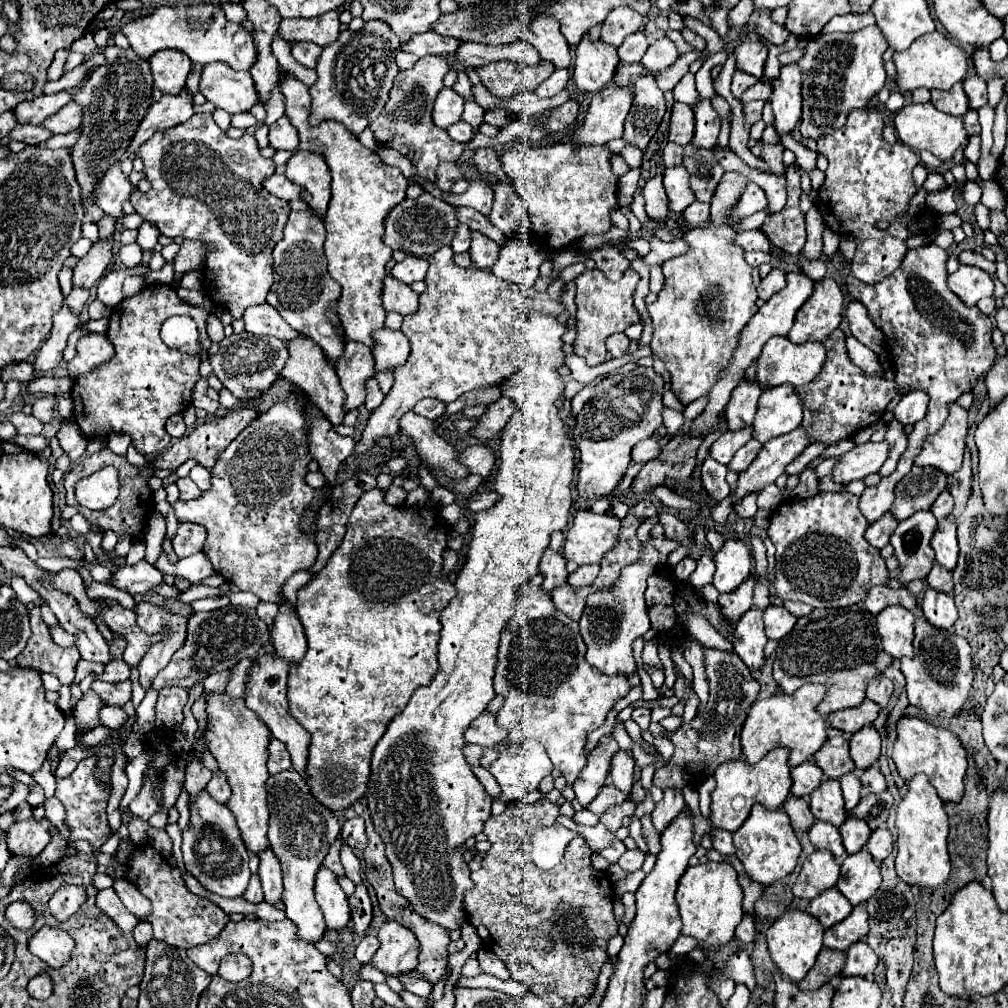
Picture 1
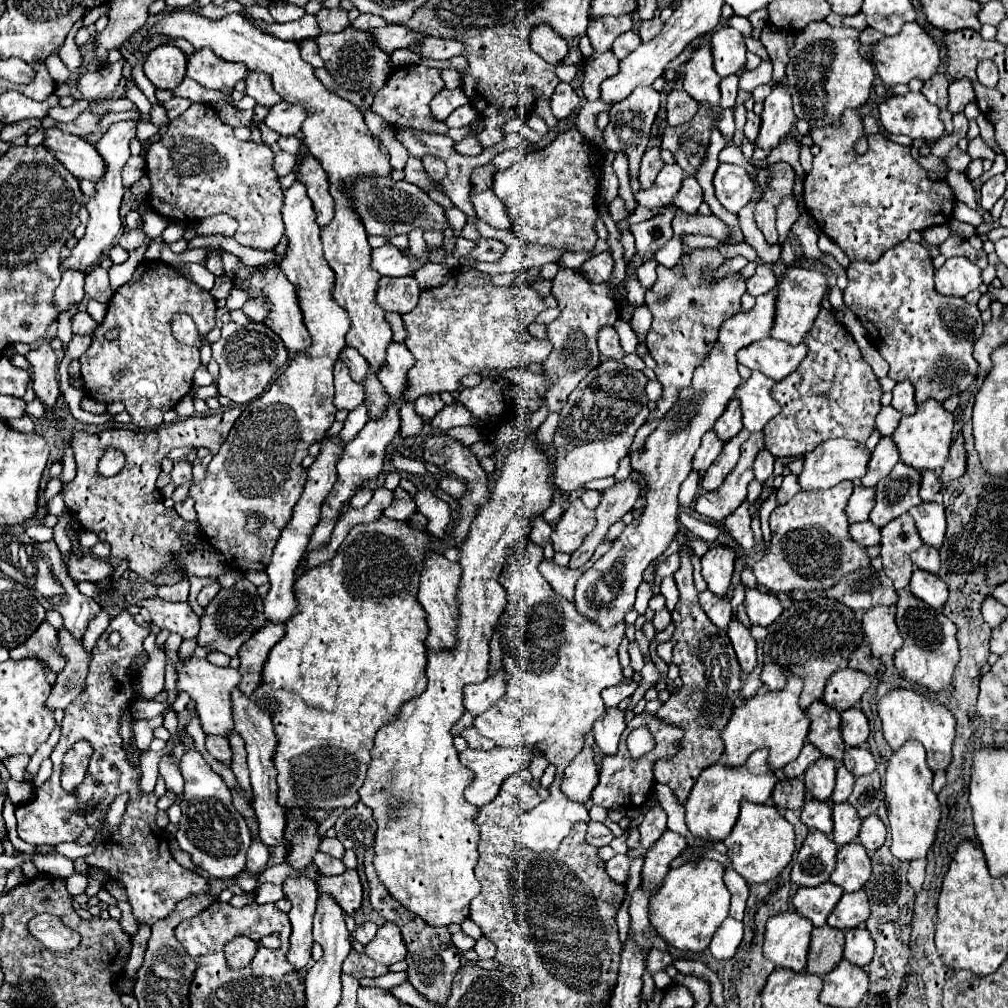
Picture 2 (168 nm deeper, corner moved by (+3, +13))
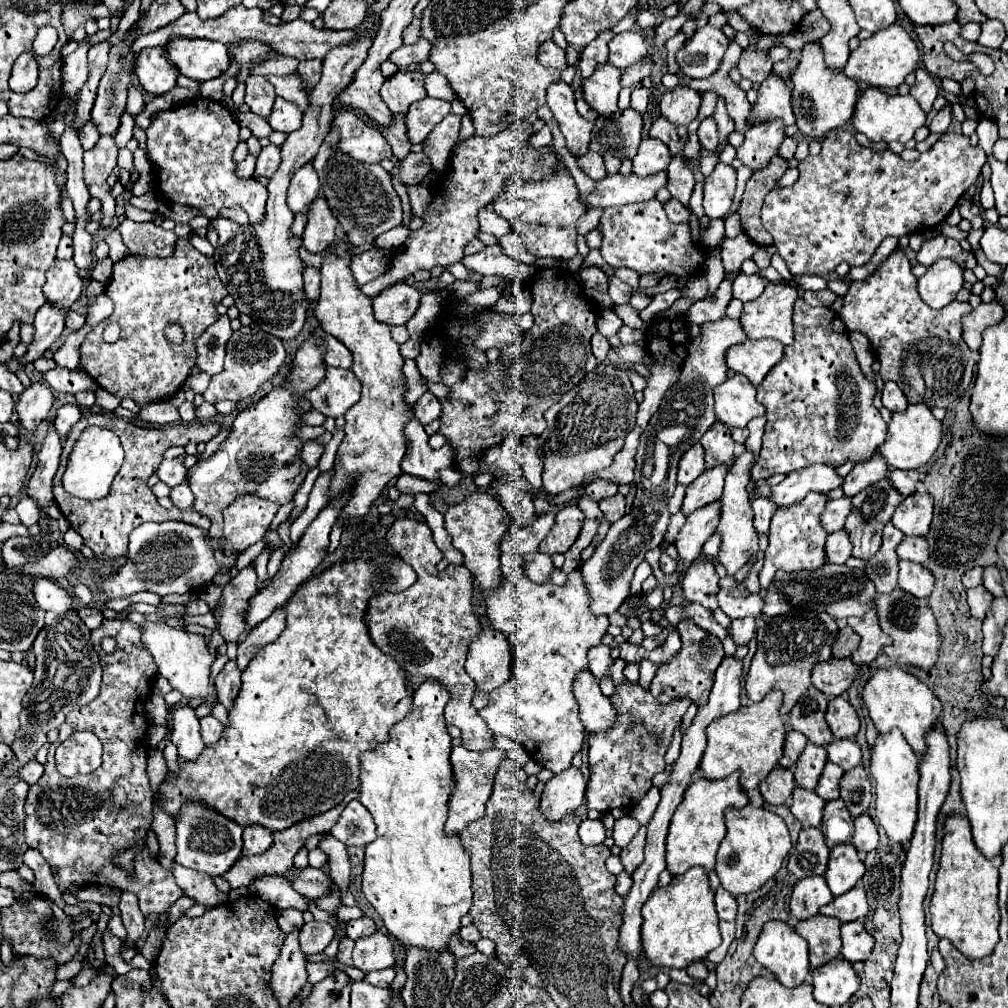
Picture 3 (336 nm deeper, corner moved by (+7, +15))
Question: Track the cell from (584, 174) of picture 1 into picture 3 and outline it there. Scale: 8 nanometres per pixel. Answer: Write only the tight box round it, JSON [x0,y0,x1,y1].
[492,159,586,259]

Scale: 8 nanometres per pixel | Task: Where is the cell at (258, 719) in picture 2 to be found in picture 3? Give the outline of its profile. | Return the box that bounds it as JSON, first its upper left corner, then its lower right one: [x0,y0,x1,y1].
[216,661,240,711]

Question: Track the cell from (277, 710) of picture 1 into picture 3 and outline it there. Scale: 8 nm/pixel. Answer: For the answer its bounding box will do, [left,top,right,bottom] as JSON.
[238,609,286,671]

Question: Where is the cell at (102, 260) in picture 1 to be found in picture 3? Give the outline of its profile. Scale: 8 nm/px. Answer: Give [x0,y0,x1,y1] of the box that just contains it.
[20,305,68,365]

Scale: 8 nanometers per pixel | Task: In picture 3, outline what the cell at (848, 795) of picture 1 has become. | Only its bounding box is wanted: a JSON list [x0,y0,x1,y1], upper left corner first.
[816,763,844,801]

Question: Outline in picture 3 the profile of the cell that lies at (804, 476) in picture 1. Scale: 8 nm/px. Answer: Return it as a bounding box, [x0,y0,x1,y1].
[752,497,778,533]

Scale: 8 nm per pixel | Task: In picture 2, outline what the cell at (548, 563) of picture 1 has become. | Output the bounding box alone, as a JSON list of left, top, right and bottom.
[530,515,554,559]

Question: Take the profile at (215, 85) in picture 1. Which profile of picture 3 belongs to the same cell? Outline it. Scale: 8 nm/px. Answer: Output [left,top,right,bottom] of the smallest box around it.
[166,37,232,83]

